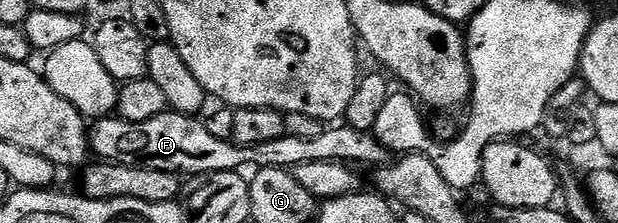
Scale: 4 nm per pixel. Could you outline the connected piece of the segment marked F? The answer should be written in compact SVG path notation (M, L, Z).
M168 111L157 119L145 123L129 123L118 115L98 118L89 129L89 149L99 161L112 161L114 165L136 165L153 171L169 171L180 175L216 173L242 170L242 165L252 165L252 170L286 169L301 163L341 161L352 166L382 167L392 160L391 154L375 137L374 132L357 131L345 123L324 128L317 139L282 137L270 143L237 145L234 140L217 139L208 131L198 116Z

